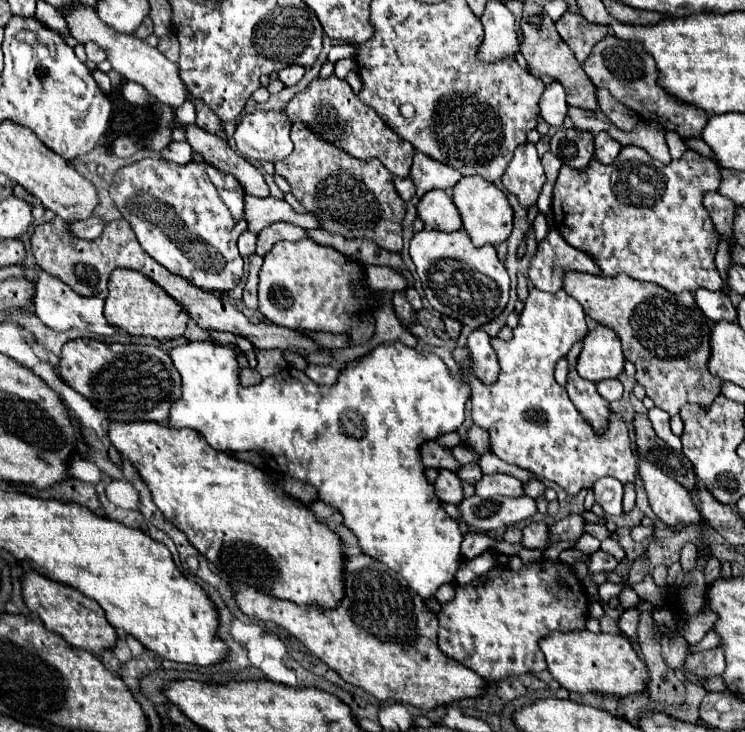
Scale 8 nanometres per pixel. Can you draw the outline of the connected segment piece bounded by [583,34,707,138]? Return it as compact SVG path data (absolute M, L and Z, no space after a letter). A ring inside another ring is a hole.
M607 34L603 40L595 44L589 58L583 62L583 70L587 72L587 76L597 88L609 90L611 96L615 96L627 108L635 110L643 120L659 122L665 130L675 130L683 138L701 136L701 130L707 124L707 114L703 110L677 102L675 98L665 94L663 88L655 84L657 80L655 62L635 42L625 42L625 40L615 38L613 34Z

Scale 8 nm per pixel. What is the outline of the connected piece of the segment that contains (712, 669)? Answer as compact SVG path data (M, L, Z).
M719 648L697 652L697 654L689 654L685 664L697 676L715 676L715 674L721 674L725 670L723 652Z

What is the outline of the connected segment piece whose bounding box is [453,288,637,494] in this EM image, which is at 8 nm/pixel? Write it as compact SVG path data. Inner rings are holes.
M533 288L525 300L521 322L513 334L515 336L509 342L491 338L501 368L493 384L483 384L473 378L471 354L467 346L457 346L453 350L453 360L471 388L473 424L489 432L491 452L507 464L521 466L541 478L557 482L567 494L577 494L581 488L589 488L603 476L633 482L637 456L631 450L625 422L611 414L609 432L605 436L595 436L589 422L581 416L581 412L577 412L565 388L559 386L553 376L559 358L587 334L581 304L563 290L549 294Z

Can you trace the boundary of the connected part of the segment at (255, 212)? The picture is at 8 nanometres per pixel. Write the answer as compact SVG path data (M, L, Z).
M247 196L245 198L245 220L253 234L259 234L265 226L269 226L277 220L287 220L287 222L307 228L307 230L317 228L320 223L314 214L298 214L285 200L277 200L271 196L267 196L267 198Z

